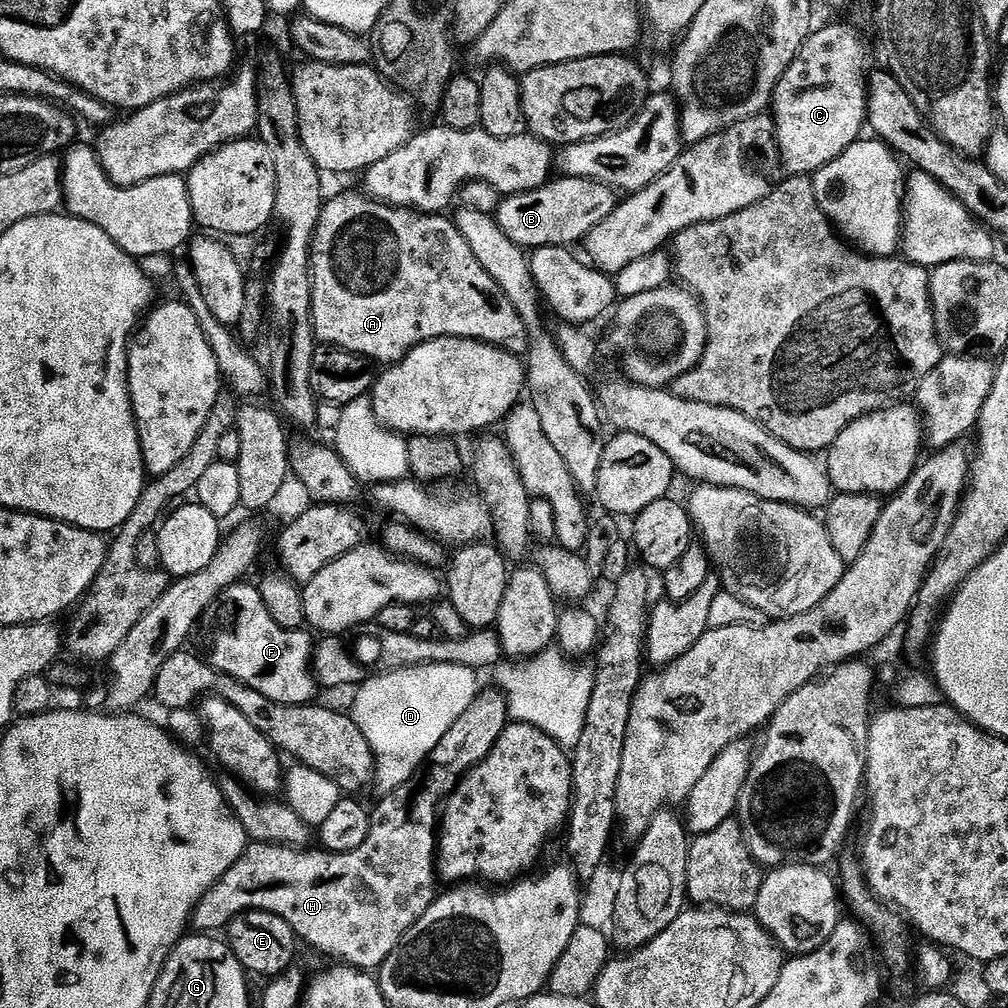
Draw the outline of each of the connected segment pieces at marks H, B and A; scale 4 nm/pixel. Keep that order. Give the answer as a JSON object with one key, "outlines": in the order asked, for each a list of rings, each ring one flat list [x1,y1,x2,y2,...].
{"outlines":[[[424,774,419,778,413,778,400,788,395,788,392,792,387,793,383,797,384,801,377,806,376,812,374,808,371,813,372,825,370,826,370,834,366,834,366,842,362,842,362,846,358,846,358,850,350,850,349,852,329,852,327,850,307,852,309,849,304,846,249,843,248,847,244,849,244,853,238,858,238,862,234,862,232,869,213,888,209,888,208,893,196,903,196,910,190,917,191,927,193,929,196,927,200,932,212,932,215,928,224,930,227,929,235,916,240,916,244,912,269,912,286,921,296,931,297,937,303,943,305,940,310,947,318,948,320,951,332,956,338,956,342,959,339,961,353,968,361,970,379,969,380,965,385,964,390,958,392,951,399,946,400,939,415,926,418,918,422,918,422,914,426,914,426,910,438,895,438,889,436,889,436,884,438,885,438,822,436,818,412,820,412,816,416,816,416,804,420,804,420,796,412,796,412,792,424,792,424,796,428,796,428,792,432,792,432,776]],[[561,175,533,191,503,197,496,211,498,224,517,245,526,250,539,247,567,247,583,239,596,222,604,220,613,209,608,197,613,187,584,177]],[[344,192,341,196,330,199,323,205,311,244,311,282,312,282,312,323,315,325,315,338,321,345,344,348,367,356,369,361,381,360,381,365,391,366,402,359,411,348,417,348,426,340,436,340,439,336,458,336,464,339,481,340,505,348,516,355,523,355,528,348,527,330,494,278,479,264,474,251,467,244,466,238,456,228,447,215,417,211,412,207,396,207,391,202,360,192]]]}

